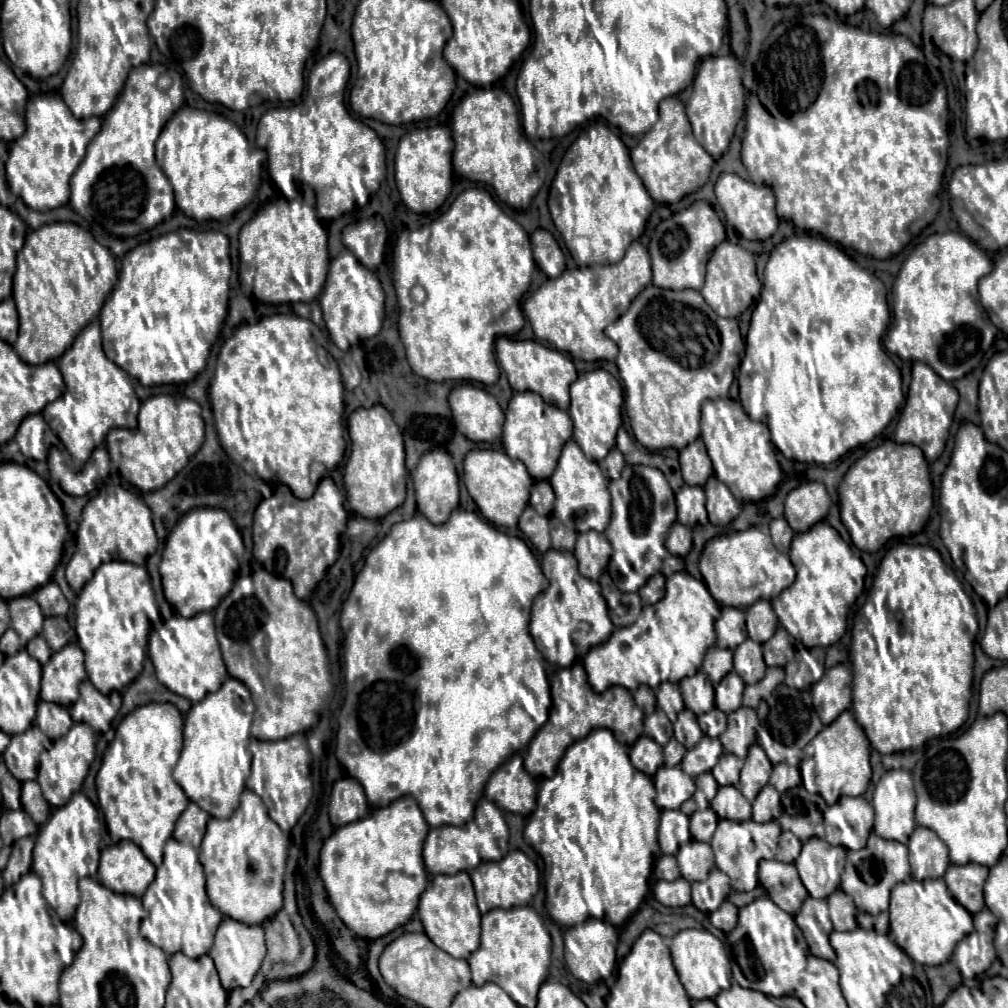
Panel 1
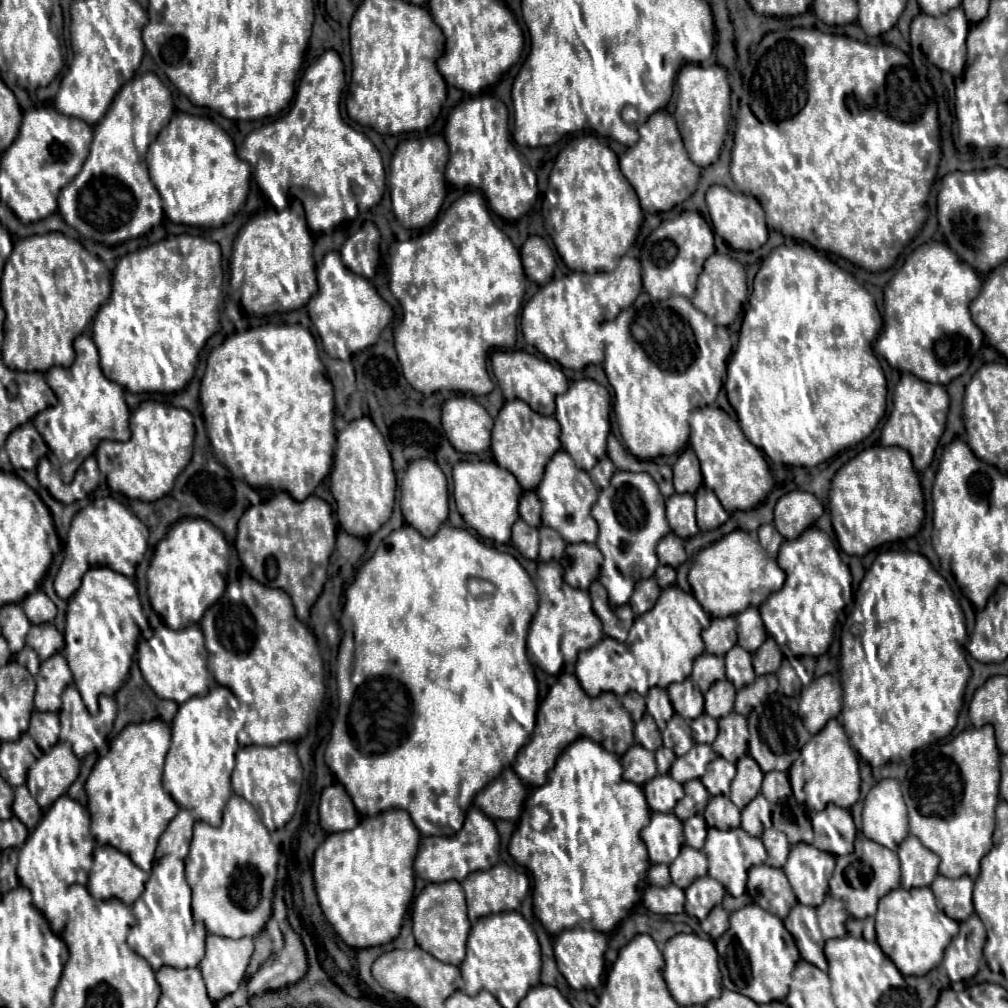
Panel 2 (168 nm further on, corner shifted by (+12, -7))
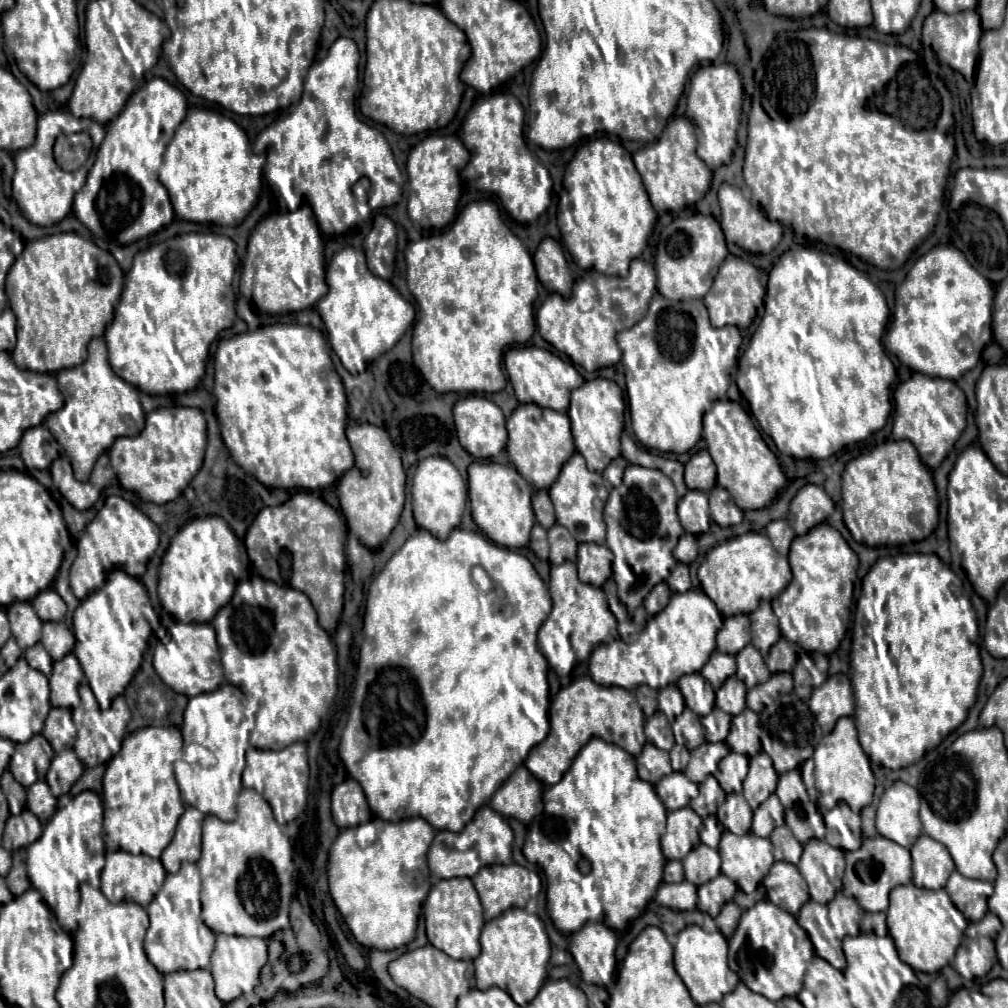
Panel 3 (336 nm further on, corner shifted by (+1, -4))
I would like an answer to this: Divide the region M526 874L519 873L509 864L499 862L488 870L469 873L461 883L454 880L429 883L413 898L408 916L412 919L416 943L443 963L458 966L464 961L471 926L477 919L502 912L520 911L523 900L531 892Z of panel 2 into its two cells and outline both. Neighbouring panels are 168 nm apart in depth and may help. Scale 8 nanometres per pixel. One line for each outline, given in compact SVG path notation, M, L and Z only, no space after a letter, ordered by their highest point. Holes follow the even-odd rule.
M501 861L488 870L469 873L460 884L465 894L467 914L471 924L475 924L477 919L486 915L520 911L523 900L532 889L529 881L526 874L519 873L514 867Z
M427 882L421 893L413 898L408 916L412 919L415 942L423 951L427 951L443 963L454 966L464 961L472 924L467 914L465 894L459 882Z

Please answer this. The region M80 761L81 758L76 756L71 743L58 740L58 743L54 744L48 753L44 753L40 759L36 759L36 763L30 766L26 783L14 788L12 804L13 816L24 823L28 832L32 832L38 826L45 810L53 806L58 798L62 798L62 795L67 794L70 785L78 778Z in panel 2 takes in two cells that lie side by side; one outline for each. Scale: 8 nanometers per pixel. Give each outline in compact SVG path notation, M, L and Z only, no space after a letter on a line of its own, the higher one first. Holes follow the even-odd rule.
M58 740L48 753L30 766L25 784L42 810L48 810L58 798L67 794L78 778L80 761L71 743Z
M26 784L14 788L12 811L13 816L17 817L28 828L28 832L32 832L38 826L38 822L42 820L45 813L45 810L41 809L28 792Z

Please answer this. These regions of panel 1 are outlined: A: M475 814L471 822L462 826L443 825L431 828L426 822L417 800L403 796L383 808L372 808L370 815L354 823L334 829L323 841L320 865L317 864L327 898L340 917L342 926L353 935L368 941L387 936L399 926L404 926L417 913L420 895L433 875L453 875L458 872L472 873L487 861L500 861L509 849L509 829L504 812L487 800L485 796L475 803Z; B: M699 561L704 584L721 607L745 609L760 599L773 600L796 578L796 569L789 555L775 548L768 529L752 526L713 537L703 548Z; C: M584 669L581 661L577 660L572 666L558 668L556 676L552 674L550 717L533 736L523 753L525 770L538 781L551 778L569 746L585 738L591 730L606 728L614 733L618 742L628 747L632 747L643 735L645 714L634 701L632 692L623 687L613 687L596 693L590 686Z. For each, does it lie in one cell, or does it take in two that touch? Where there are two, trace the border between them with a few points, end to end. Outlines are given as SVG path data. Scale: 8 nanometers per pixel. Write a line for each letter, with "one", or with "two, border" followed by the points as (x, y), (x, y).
A: two, border (431, 829), (426, 833), (422, 844), (422, 863), (426, 872), (431, 876)
B: one
C: one

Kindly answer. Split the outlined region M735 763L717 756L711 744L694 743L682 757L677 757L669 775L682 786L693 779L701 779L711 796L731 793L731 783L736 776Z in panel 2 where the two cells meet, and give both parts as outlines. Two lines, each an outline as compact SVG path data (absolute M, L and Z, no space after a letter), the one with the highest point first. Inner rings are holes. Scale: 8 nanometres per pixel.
M694 743L692 748L682 757L677 757L672 764L669 775L674 782L682 786L693 779L701 779L704 776L709 763L716 759L717 754L711 744Z
M716 756L706 768L704 776L701 777L702 784L711 796L727 795L731 793L731 783L736 776L735 763L726 762L726 759Z

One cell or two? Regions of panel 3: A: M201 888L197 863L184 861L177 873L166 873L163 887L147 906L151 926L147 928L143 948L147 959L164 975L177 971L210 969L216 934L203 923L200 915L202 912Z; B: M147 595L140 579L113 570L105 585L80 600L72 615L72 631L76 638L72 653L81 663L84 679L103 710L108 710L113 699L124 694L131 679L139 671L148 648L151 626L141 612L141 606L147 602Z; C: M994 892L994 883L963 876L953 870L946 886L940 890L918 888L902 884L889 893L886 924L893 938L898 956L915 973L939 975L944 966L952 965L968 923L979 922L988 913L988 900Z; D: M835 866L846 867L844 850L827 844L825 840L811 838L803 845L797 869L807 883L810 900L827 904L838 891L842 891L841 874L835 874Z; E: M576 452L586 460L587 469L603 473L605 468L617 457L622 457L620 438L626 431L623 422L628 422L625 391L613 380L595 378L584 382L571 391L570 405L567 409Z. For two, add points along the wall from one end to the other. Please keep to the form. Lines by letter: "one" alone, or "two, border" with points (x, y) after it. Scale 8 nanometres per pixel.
A: one
B: one
C: two, border (944, 888), (952, 904), (968, 922)
D: one
E: one

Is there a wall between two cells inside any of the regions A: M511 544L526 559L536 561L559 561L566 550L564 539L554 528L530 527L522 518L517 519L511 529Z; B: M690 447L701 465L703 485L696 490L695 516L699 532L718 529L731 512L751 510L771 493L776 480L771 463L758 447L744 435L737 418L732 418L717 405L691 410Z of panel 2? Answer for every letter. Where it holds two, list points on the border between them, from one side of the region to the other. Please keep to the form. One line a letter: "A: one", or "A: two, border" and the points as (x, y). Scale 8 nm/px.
A: two, border (539, 528), (538, 544), (538, 560)
B: two, border (703, 485), (713, 492), (729, 513)

